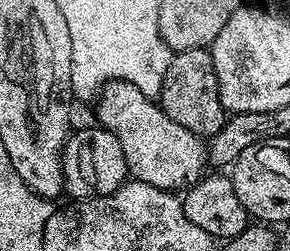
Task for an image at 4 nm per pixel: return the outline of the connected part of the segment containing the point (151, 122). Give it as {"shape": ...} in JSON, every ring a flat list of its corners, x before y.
{"shape":[[109,82,98,95,98,102,95,110,98,125,117,136,121,152,125,152,128,175,134,181,175,192,178,186,191,186,204,177,209,166,209,150,204,139,169,120,158,101,141,92,141,88,131,82]]}

